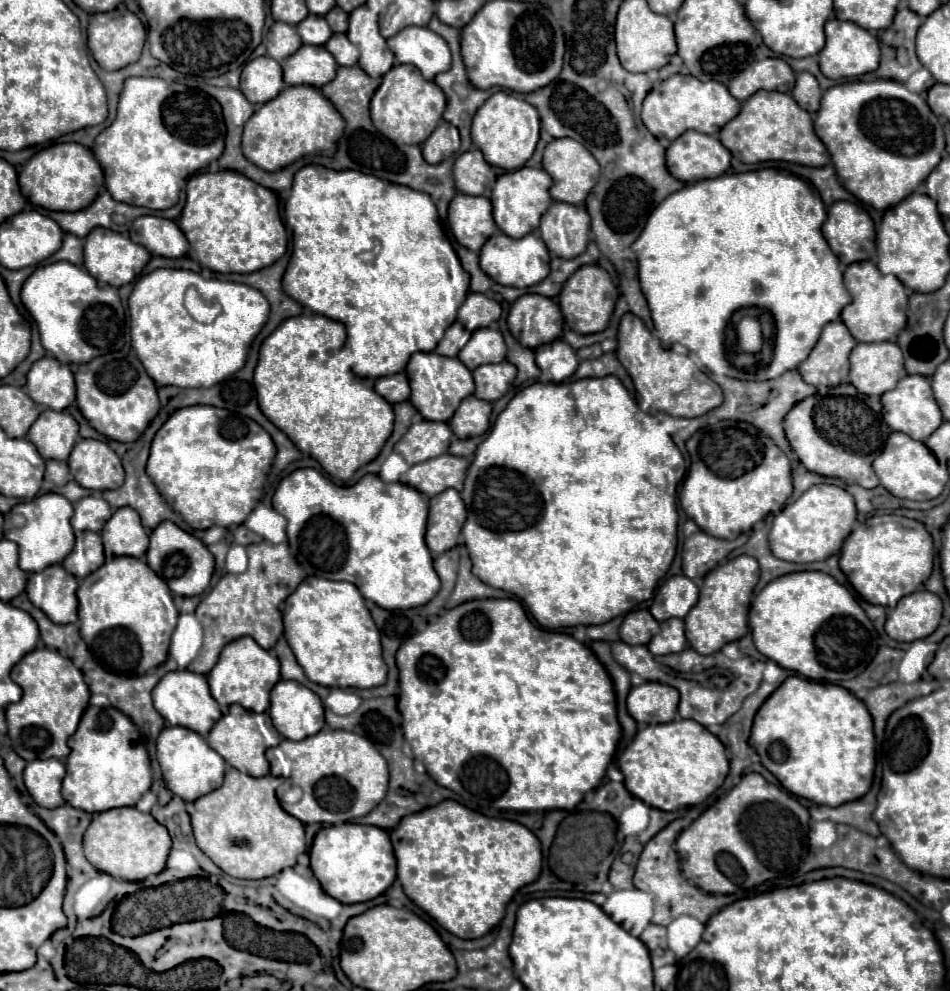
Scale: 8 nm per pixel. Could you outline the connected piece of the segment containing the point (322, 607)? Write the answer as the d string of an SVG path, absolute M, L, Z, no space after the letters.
M310 576L285 600L282 614L284 636L312 682L330 688L374 688L386 682L380 632L354 584Z

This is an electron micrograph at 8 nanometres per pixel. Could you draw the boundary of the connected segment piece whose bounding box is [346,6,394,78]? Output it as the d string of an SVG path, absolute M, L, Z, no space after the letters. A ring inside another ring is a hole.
M368 6L352 10L346 36L360 50L358 66L370 78L380 78L394 66L394 54L388 50L386 38L378 32L376 14L372 14Z

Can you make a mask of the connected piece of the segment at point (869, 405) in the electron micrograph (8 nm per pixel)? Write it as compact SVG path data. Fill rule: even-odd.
M808 396L786 414L784 432L792 450L810 472L830 478L846 478L864 488L878 486L878 478L870 464L882 452L888 432L876 396Z

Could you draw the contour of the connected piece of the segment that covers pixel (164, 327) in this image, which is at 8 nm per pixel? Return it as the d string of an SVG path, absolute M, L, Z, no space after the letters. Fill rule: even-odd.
M158 268L136 280L128 298L128 312L132 348L156 386L208 388L244 366L254 338L268 320L270 304L256 288L246 284L206 280L192 270ZM192 284L206 300L218 300L222 306L222 314L212 324L200 324L186 312L184 292Z

